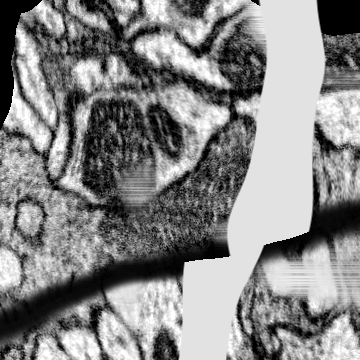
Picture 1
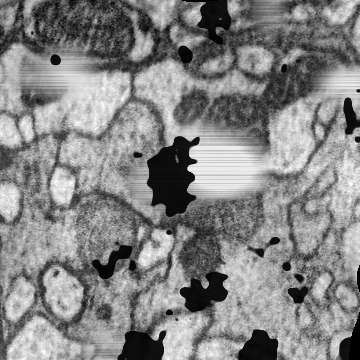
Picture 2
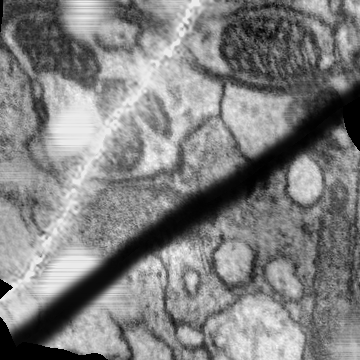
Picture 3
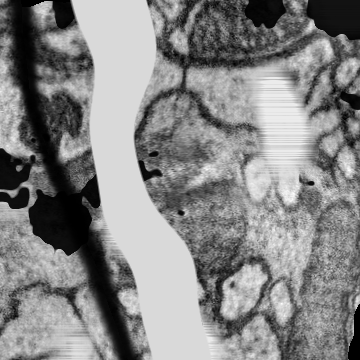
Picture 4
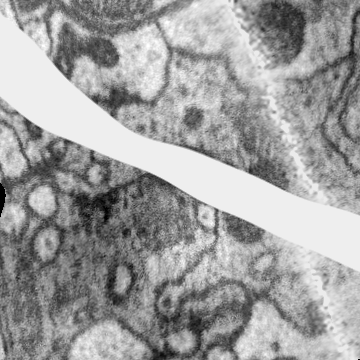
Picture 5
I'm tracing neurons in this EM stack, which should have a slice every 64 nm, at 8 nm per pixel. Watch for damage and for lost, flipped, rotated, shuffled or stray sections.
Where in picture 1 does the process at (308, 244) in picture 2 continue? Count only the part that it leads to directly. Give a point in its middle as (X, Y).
(29, 218)

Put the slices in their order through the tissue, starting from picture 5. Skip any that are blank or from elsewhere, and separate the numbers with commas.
5, 3, 2, 4, 1

